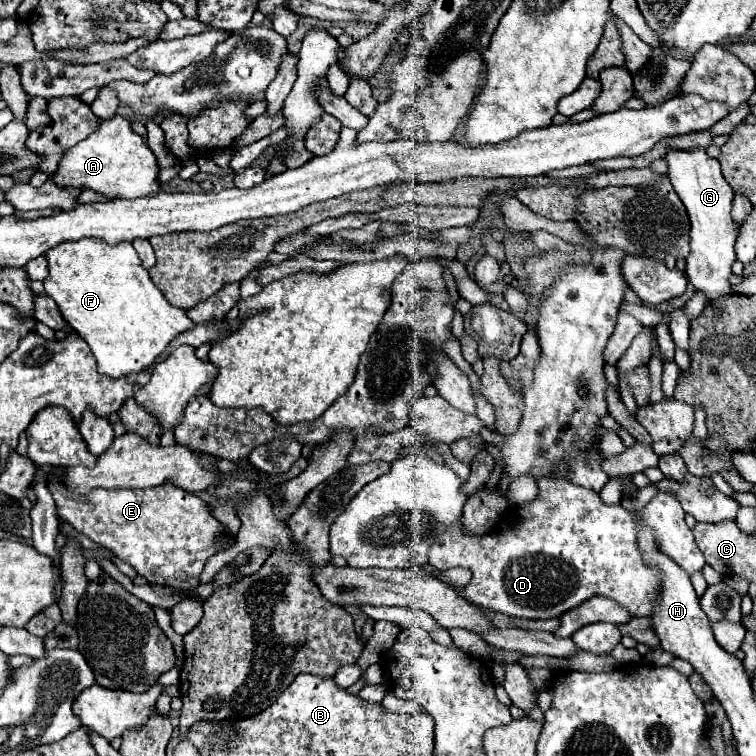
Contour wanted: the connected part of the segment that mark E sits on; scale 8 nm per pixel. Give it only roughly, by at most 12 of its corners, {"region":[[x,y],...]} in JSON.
{"region":[[180,487],[72,495],[58,515],[150,585],[188,593],[230,543]]}

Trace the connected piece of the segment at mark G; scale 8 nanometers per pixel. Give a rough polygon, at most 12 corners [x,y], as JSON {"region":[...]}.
{"region":[[704,147],[668,149],[690,215],[686,275],[710,305],[730,295],[734,191]]}

